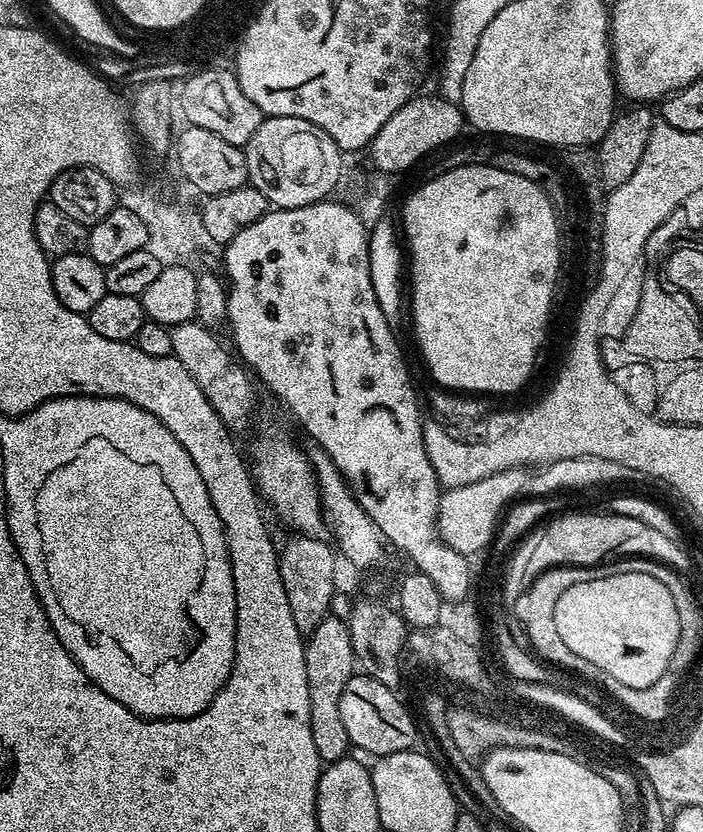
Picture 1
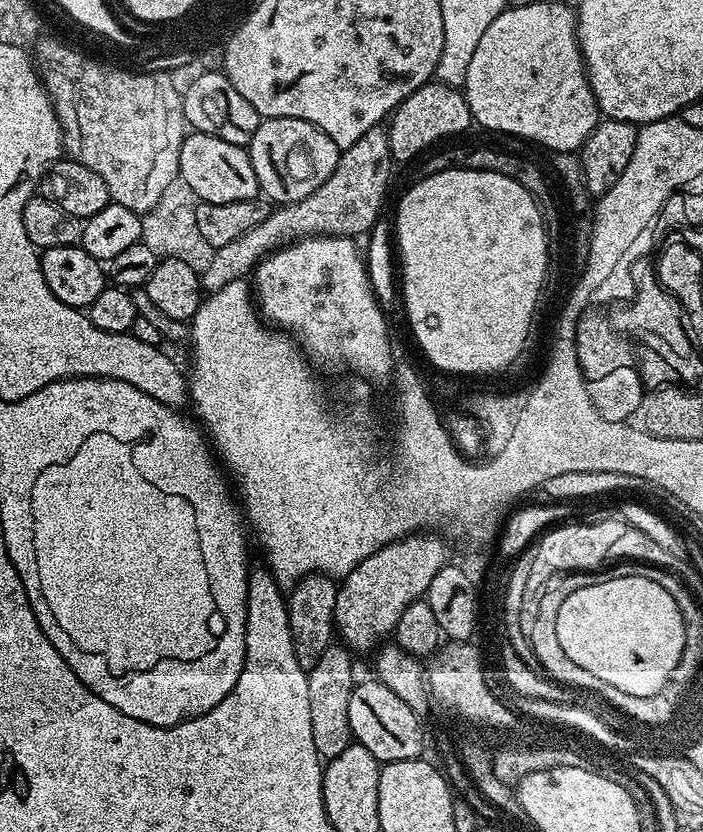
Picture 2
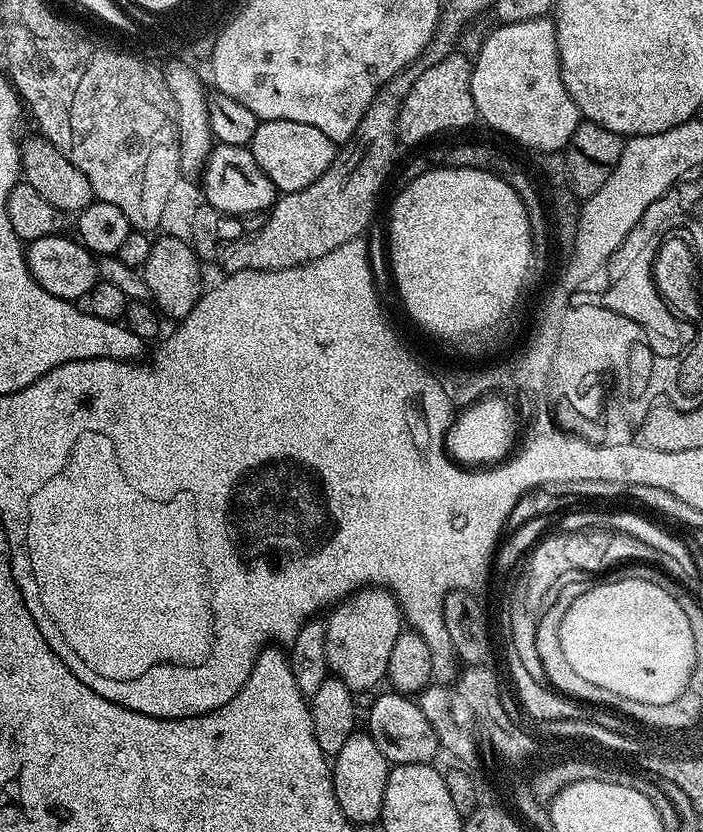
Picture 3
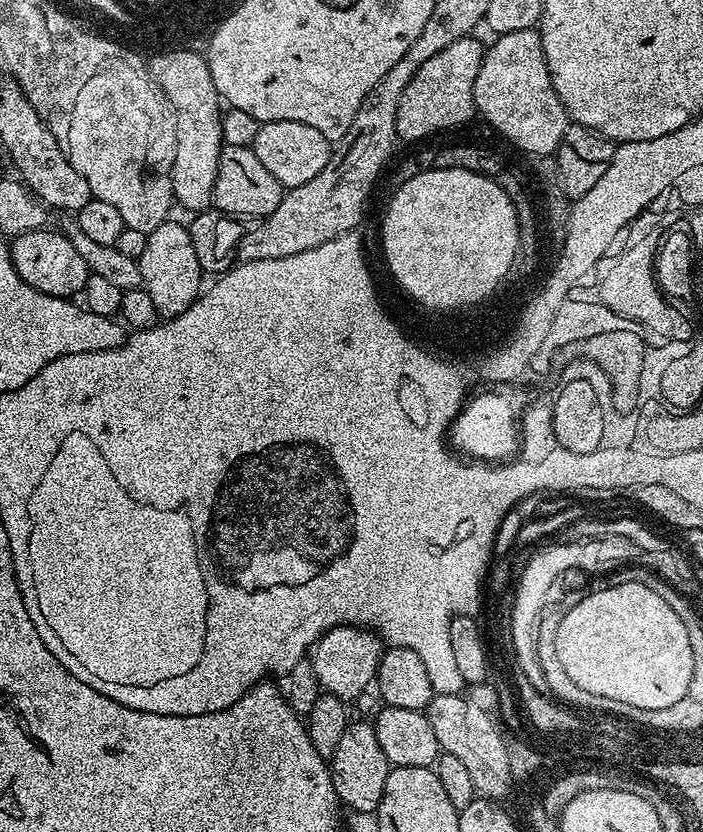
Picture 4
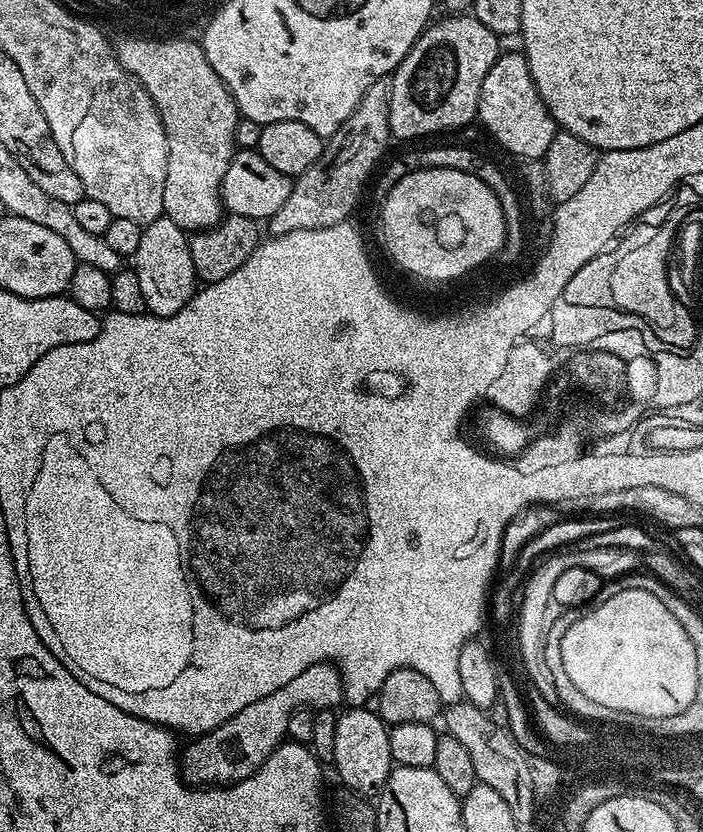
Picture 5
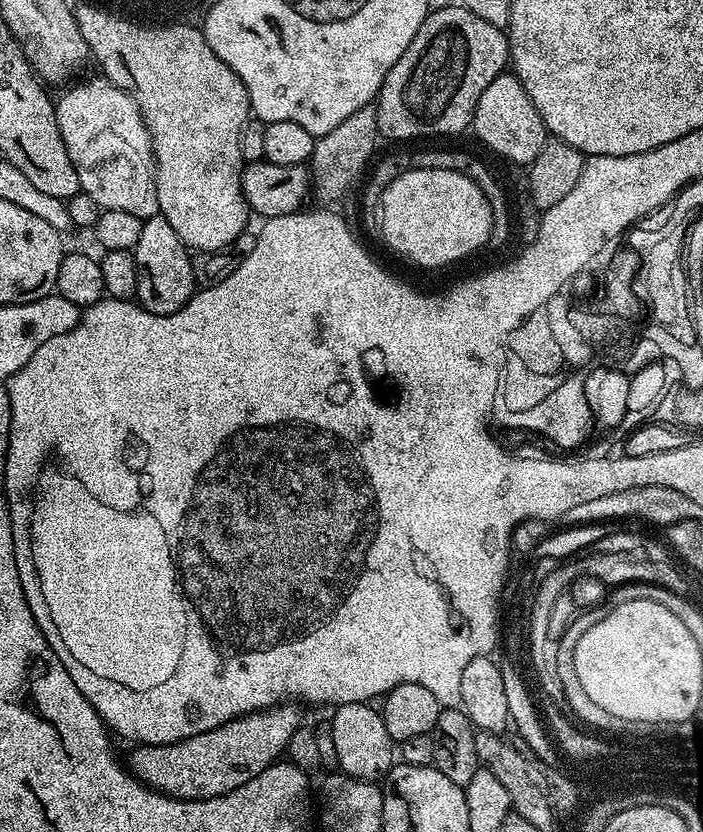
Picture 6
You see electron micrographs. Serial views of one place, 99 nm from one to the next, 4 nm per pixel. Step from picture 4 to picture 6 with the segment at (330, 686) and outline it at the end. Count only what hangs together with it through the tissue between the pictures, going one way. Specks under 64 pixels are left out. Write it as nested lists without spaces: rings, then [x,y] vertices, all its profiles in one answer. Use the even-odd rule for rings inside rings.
[[[277,702],[178,742],[133,747],[130,771],[148,787],[179,800],[209,800],[230,794],[230,790],[246,786],[250,778],[258,778],[262,770],[285,755],[294,730],[302,727],[296,704],[299,703]]]

